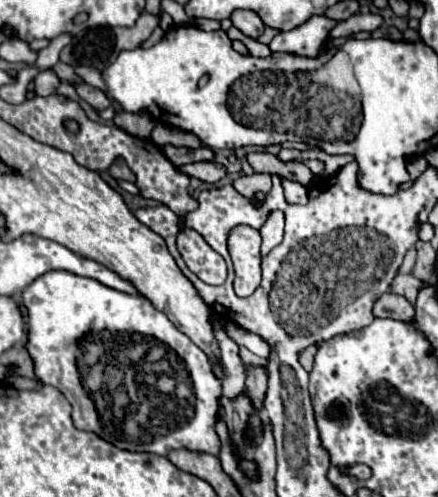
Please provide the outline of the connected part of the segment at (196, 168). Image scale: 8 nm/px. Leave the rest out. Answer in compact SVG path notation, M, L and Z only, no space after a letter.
M197 162L197 164L187 164L187 166L181 166L179 170L183 170L185 174L189 176L195 176L203 182L217 182L225 176L225 168L217 162Z

